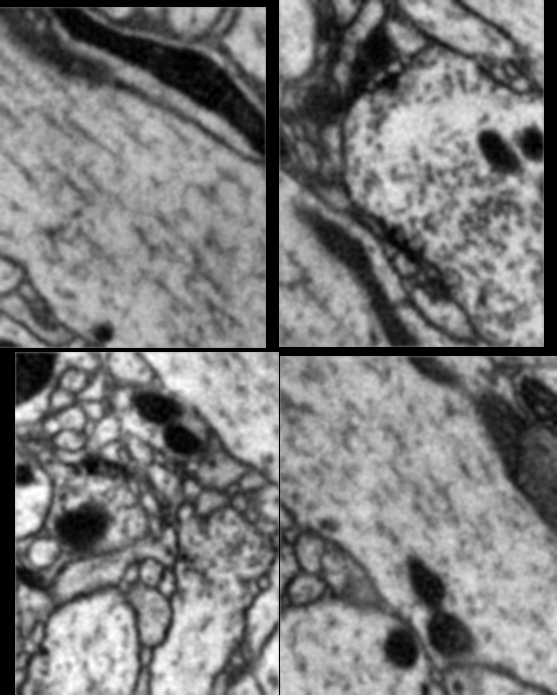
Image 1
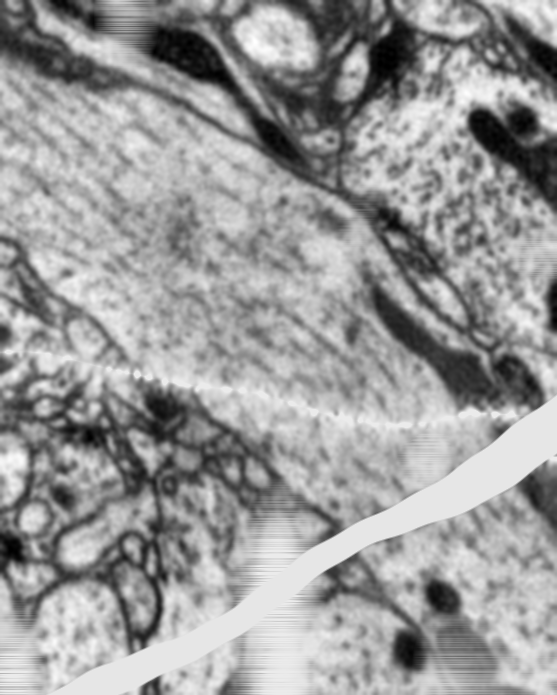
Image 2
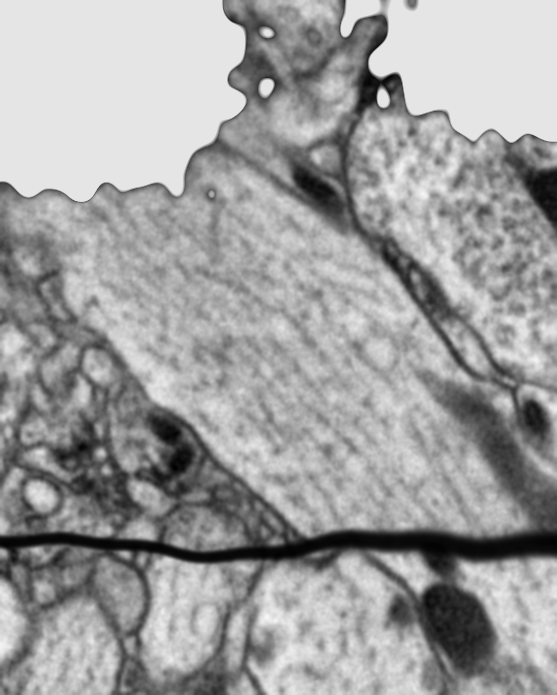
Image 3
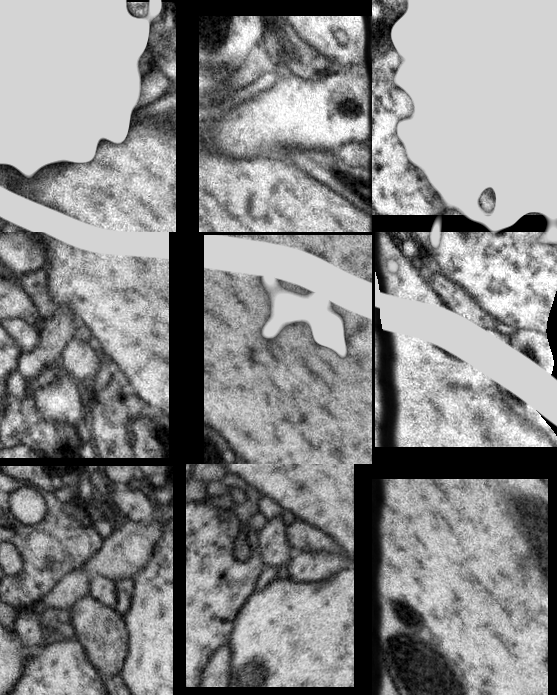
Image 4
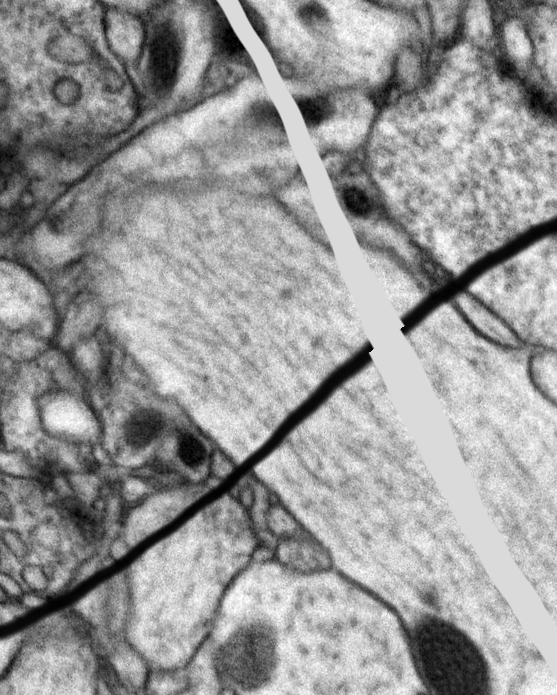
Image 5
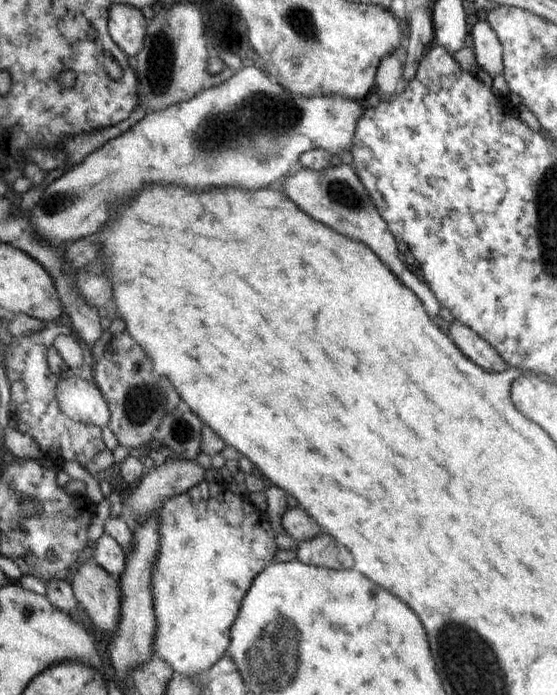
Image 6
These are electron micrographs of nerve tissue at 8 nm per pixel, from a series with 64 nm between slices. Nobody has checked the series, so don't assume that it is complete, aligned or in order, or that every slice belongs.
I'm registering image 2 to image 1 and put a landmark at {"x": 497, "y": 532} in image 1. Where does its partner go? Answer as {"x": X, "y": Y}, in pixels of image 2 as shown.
{"x": 511, "y": 547}

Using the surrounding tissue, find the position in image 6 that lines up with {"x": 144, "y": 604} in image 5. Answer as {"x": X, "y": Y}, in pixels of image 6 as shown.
{"x": 166, "y": 615}

